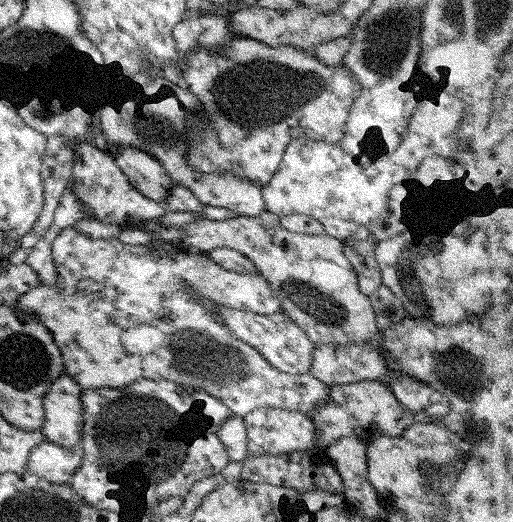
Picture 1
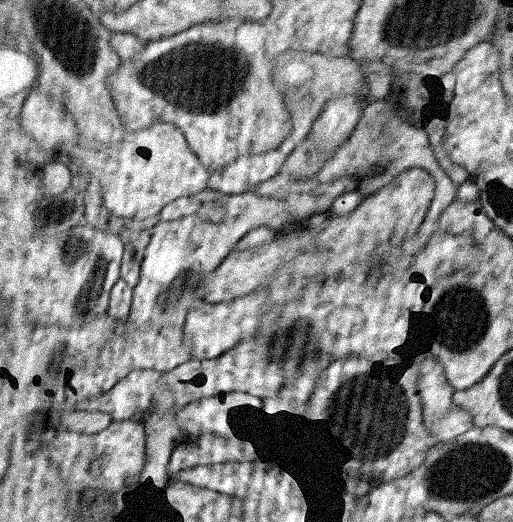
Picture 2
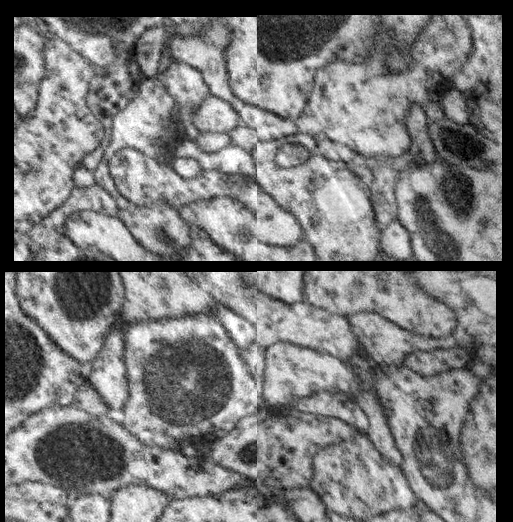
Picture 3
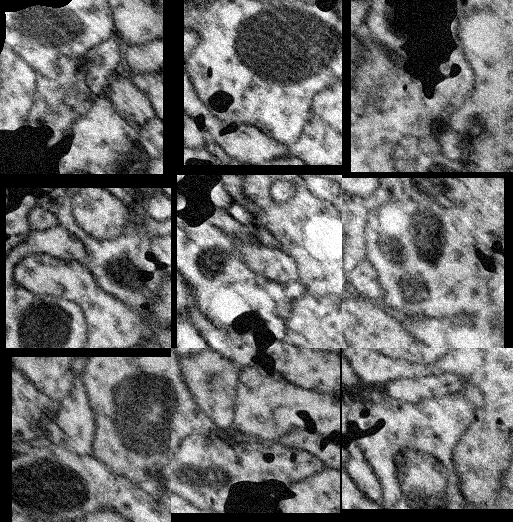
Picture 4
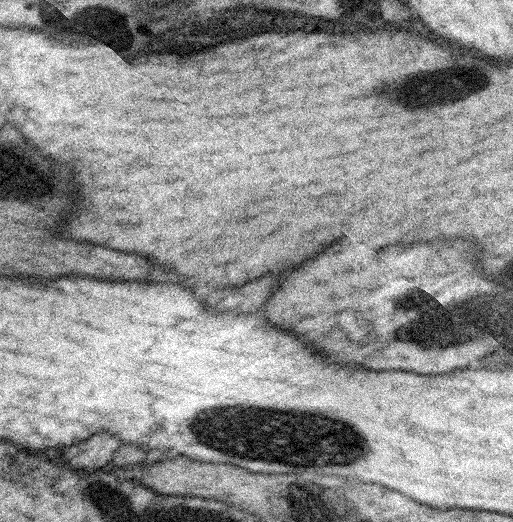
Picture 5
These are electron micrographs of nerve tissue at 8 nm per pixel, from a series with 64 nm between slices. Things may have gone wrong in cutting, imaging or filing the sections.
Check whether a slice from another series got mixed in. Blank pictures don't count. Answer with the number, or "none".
5

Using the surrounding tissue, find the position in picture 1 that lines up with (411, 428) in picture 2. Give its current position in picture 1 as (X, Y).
(95, 461)

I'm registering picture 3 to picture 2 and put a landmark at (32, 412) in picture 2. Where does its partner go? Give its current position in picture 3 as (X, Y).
(488, 345)

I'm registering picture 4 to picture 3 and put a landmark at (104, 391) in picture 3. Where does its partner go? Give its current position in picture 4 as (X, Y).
(70, 424)

